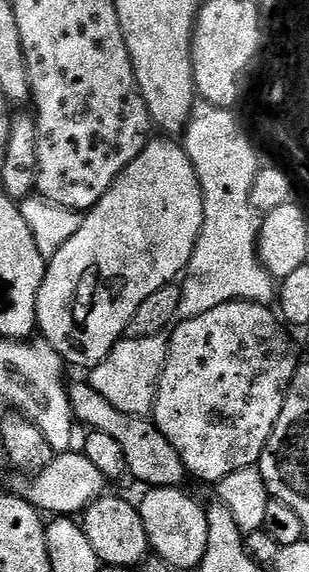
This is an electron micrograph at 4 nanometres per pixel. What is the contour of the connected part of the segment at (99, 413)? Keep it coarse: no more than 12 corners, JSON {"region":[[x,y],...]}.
{"region":[[89,382],[71,383],[73,419],[116,438],[127,473],[187,479],[153,419],[116,410]]}

